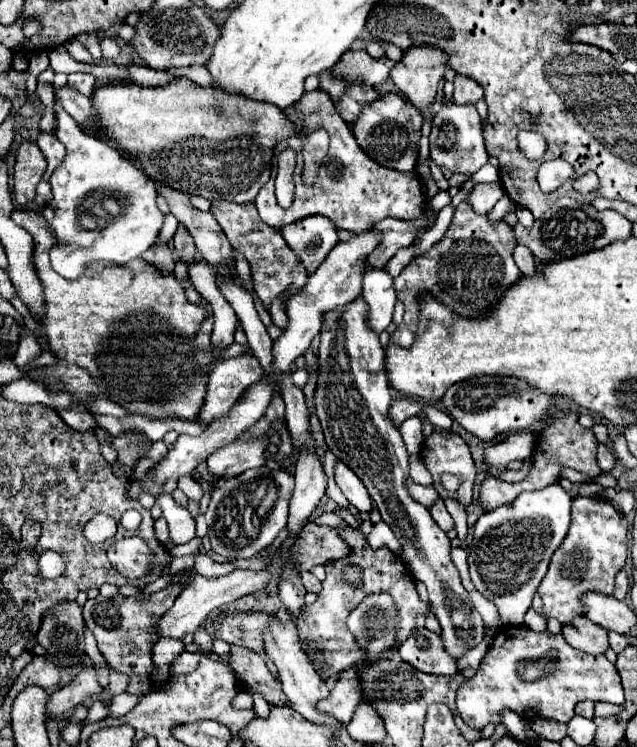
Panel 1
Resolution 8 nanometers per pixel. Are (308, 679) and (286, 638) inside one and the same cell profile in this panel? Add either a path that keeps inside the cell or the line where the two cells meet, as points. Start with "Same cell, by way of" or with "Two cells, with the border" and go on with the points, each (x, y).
Same cell, by way of (293, 659)

